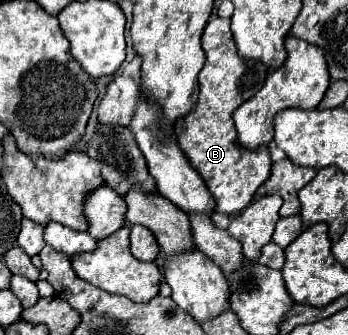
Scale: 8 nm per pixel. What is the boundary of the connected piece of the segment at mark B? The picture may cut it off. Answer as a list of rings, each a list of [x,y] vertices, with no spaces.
[[[214,18],[206,24],[202,48],[206,52],[206,64],[200,70],[200,96],[194,112],[176,122],[174,136],[192,168],[204,178],[212,192],[216,212],[236,214],[248,206],[256,188],[268,180],[272,156],[268,146],[248,150],[238,142],[232,112],[264,86],[268,68],[258,60],[244,60],[238,56],[230,18]]]

